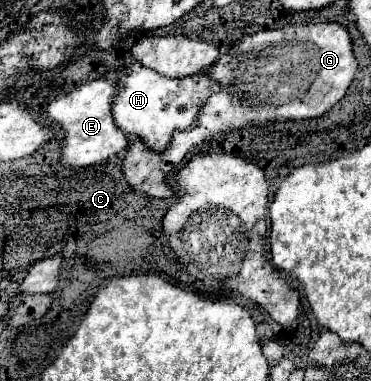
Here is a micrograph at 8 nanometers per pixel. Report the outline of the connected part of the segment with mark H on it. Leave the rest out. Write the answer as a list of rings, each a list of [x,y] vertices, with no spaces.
[[[136,68],[130,74],[118,78],[118,94],[112,102],[112,116],[118,128],[122,128],[128,136],[140,138],[150,150],[162,154],[174,130],[188,130],[196,124],[202,104],[218,90],[222,90],[220,82],[210,78],[208,72],[200,72],[188,78],[166,78],[154,72],[152,68]]]

